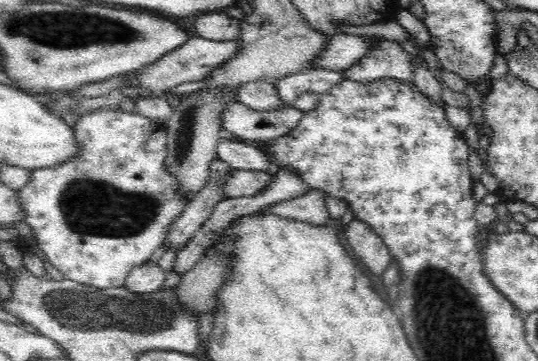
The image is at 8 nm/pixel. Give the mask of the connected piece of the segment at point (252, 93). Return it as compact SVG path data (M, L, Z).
M252 80L243 83L236 91L236 100L258 111L286 106L286 102L278 96L272 81Z

